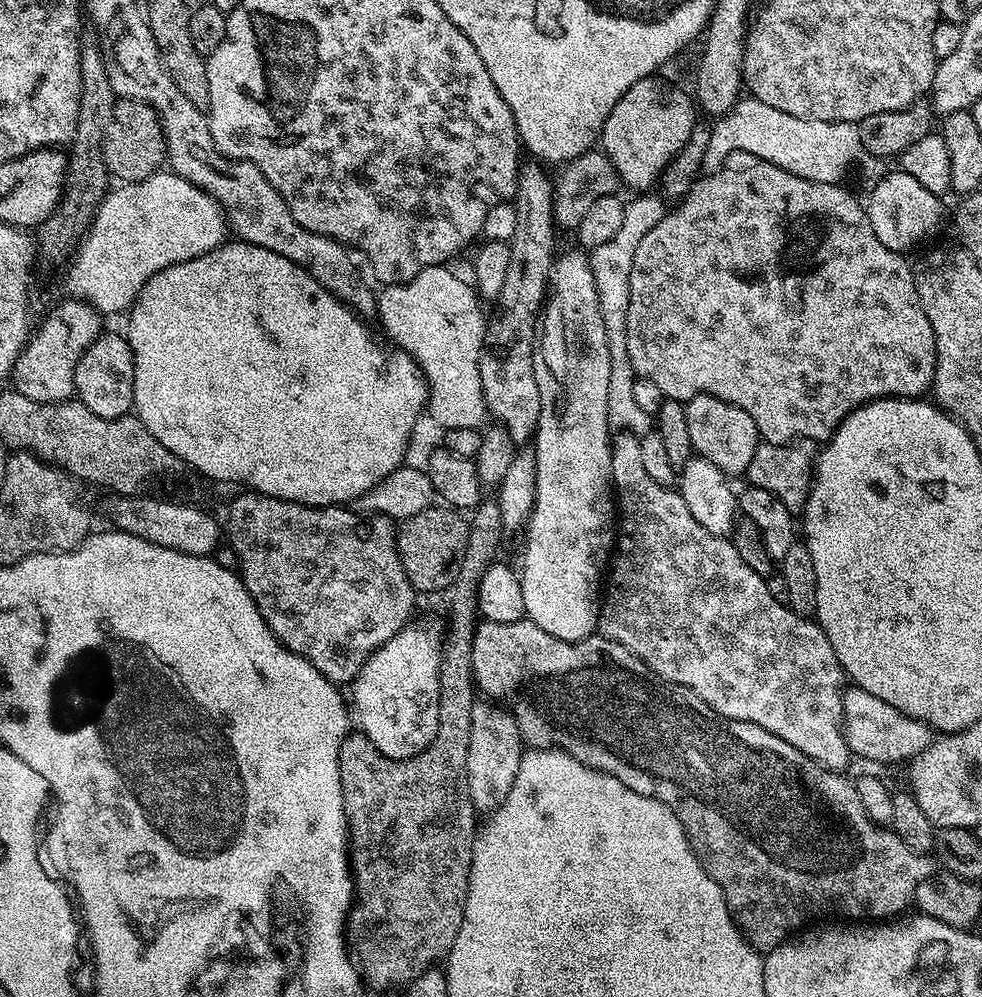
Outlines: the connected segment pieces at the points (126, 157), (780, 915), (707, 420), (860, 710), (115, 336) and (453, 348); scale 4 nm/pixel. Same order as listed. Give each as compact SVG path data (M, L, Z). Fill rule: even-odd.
M117 99L104 139L104 161L109 173L120 182L145 180L165 167L167 154L164 131L153 108L141 100Z
M527 618L518 622L484 620L477 623L474 634L472 678L477 689L483 695L484 692L488 695L485 697L489 701L503 702L506 705L516 719L521 741L529 749L553 748L568 752L578 762L618 778L622 786L630 786L630 790L665 804L678 818L678 822L682 822L682 830L686 834L692 853L698 858L706 874L710 874L710 878L718 882L736 927L743 932L745 940L761 954L767 954L777 948L782 941L812 922L807 920L812 920L815 916L828 916L833 912L836 915L833 917L847 918L852 922L884 922L889 918L899 917L905 911L903 908L915 901L918 886L922 886L922 882L926 882L934 874L934 860L931 855L915 852L891 827L875 824L868 817L856 793L855 783L851 779L847 780L843 771L832 772L828 768L820 767L815 760L790 746L790 742L782 742L782 738L778 738L776 734L762 730L762 726L731 720L718 714L713 708L706 706L706 702L702 702L702 698L698 698L694 690L655 676L633 652L626 650L626 646L604 636L593 634L585 640L570 641L554 638L554 634L546 634L542 626Z
M698 394L685 403L684 413L686 426L690 426L690 442L695 455L706 458L706 462L714 462L714 466L718 466L718 470L722 470L725 477L733 478L739 472L740 475L747 473L750 458L754 458L758 433L754 418L750 418L746 410L713 396Z
M855 686L845 687L842 699L844 701L842 731L848 743L848 751L853 757L861 756L862 759L873 760L876 764L903 765L912 761L922 750L926 750L926 746L932 744L933 729L921 720L915 720L894 710L890 702L882 702L882 698Z
M105 331L82 354L74 370L75 399L94 410L98 418L118 418L127 416L134 405L134 354L127 339L116 332Z
M435 264L430 266L426 270L422 270L414 277L410 282L405 284L385 284L379 289L376 297L376 316L380 324L384 327L384 332L388 336L392 336L394 343L400 347L405 348L410 355L416 359L419 375L424 377L424 380L428 384L428 403L426 405L427 415L432 415L432 420L436 424L441 424L441 429L447 430L450 428L480 428L483 425L485 416L486 420L486 409L484 406L484 395L482 394L482 378L480 377L480 371L478 370L478 362L480 361L480 351L484 348L484 330L486 327L486 315L482 309L482 301L473 285L468 284L460 276L455 276L454 273L448 269L448 266L441 266Z

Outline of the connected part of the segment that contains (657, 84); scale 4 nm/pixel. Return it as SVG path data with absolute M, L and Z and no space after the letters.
M653 74L634 82L618 102L614 102L614 110L610 110L610 118L600 131L599 147L610 158L614 170L618 170L621 185L626 189L640 188L636 190L648 190L664 175L664 170L676 155L688 143L691 131L698 122L698 108L693 97L688 96L680 88L675 88L668 80L663 80L663 75Z

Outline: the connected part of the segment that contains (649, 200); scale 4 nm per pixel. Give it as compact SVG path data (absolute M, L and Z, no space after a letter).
M640 194L637 200L628 200L624 205L626 215L622 227L614 233L610 242L591 249L589 264L594 274L595 288L598 290L599 309L602 312L603 325L606 327L607 346L610 353L610 383L607 395L608 424L612 428L627 428L634 434L643 434L651 429L652 418L635 401L634 382L637 375L630 363L627 351L626 317L630 302L630 269L634 254L642 238L662 222L666 211L665 201L659 195Z

